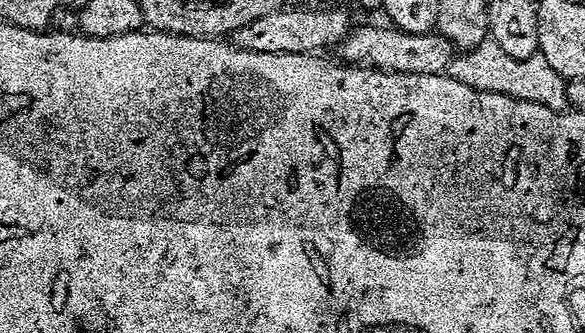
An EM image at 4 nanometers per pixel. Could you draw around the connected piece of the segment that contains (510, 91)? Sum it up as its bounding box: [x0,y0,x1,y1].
[446,38,567,110]

